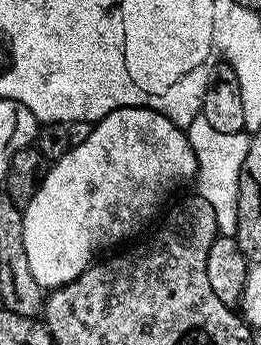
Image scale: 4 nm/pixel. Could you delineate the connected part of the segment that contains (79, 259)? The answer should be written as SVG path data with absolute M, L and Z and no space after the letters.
M125 106L93 123L88 140L79 147L69 147L63 157L47 169L36 196L32 196L23 209L24 249L28 251L28 264L32 267L32 276L36 276L36 284L49 292L76 280L92 265L96 256L114 248L109 246L140 233L146 226L146 218L157 212L158 205L177 186L186 181L189 183L196 172L196 156L187 131L172 124L172 120L160 112L144 106Z

